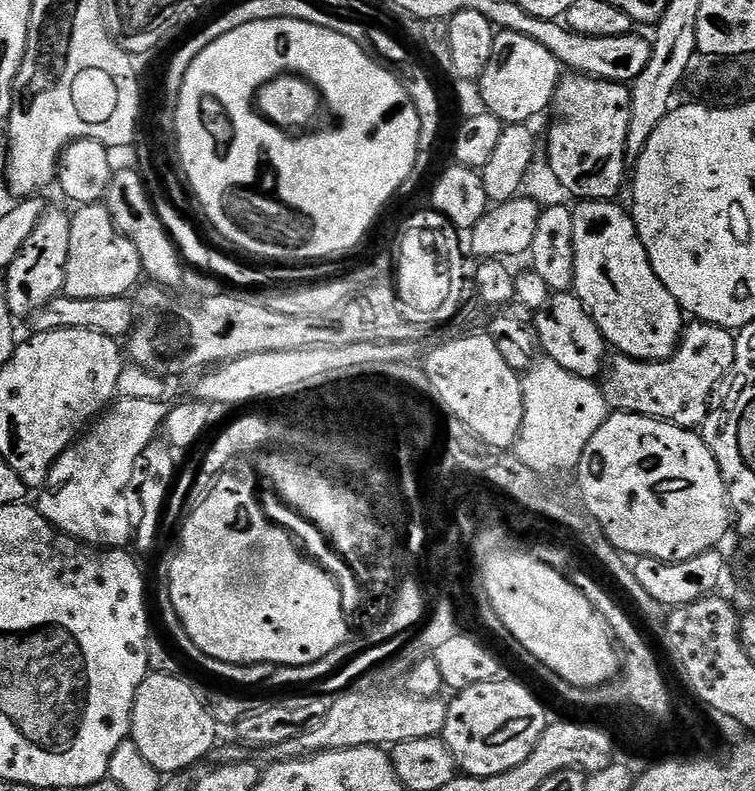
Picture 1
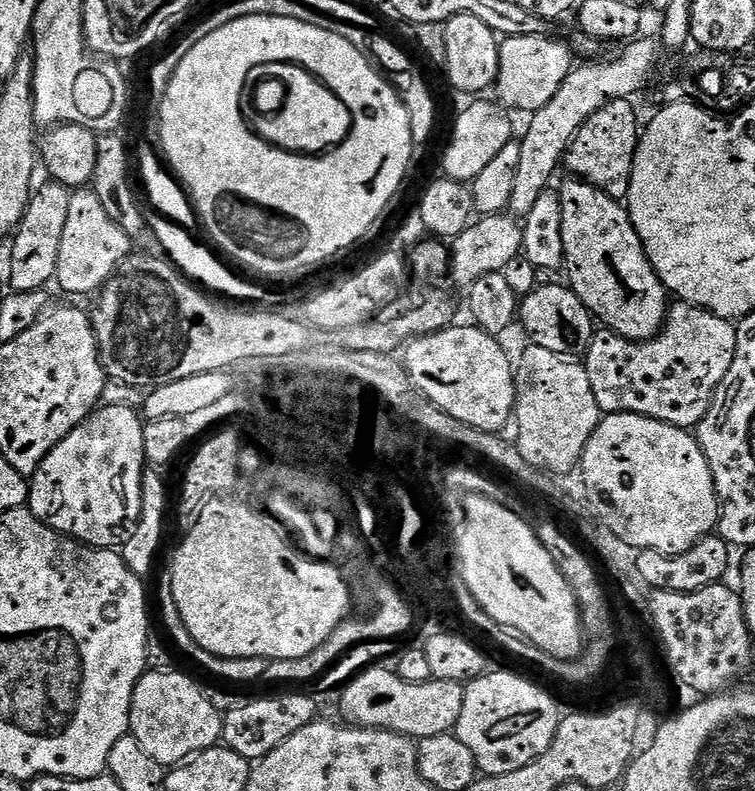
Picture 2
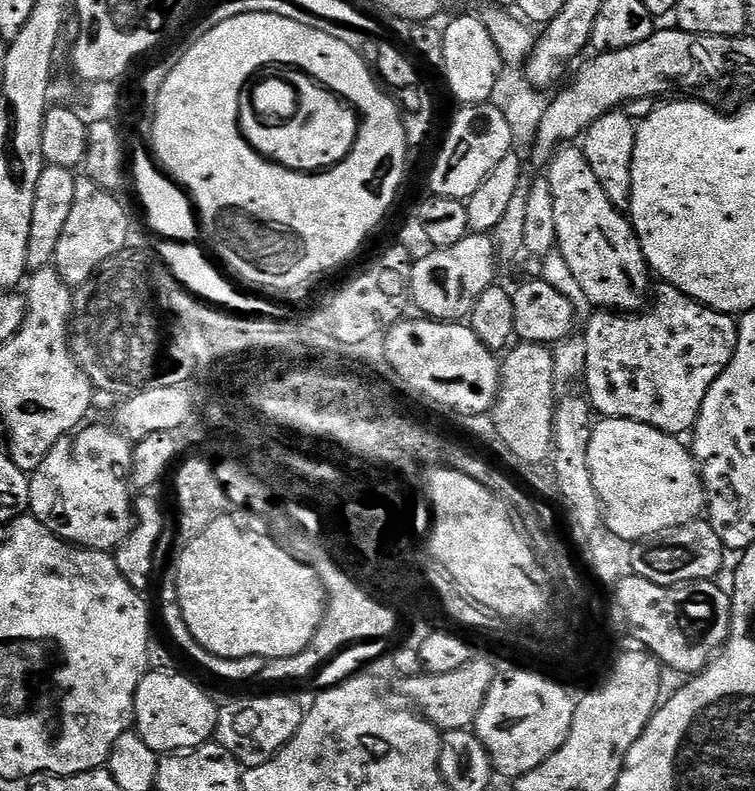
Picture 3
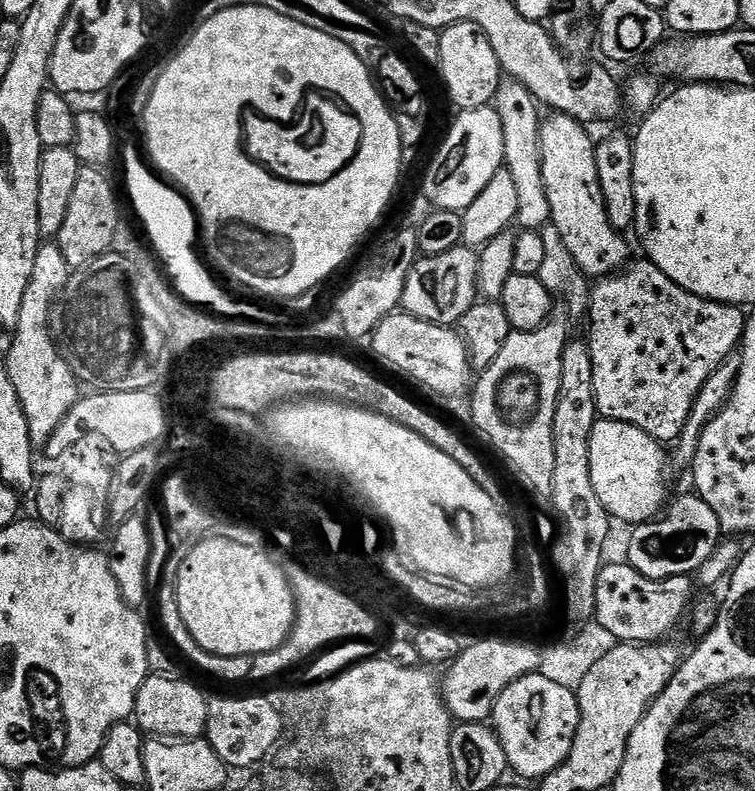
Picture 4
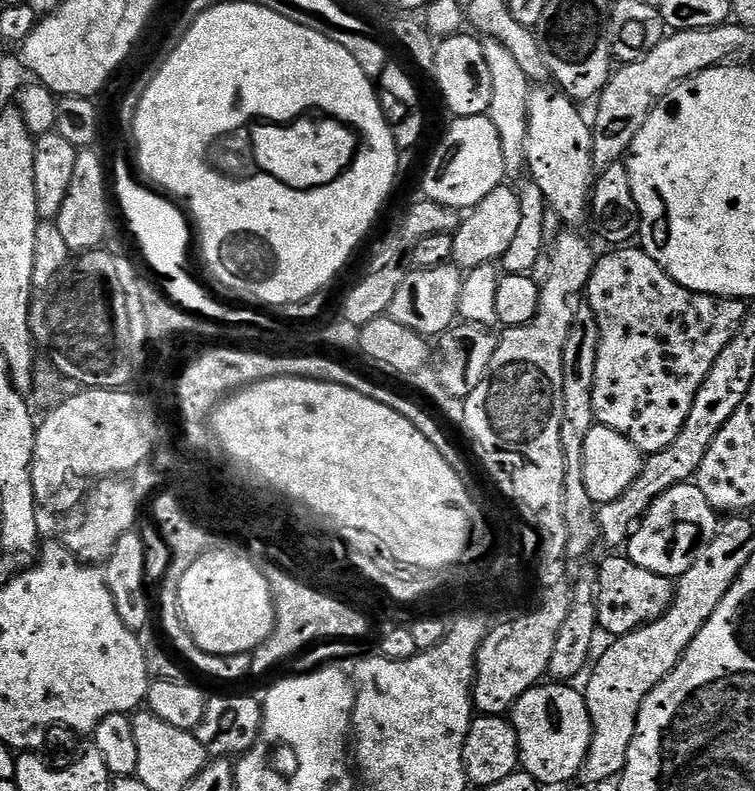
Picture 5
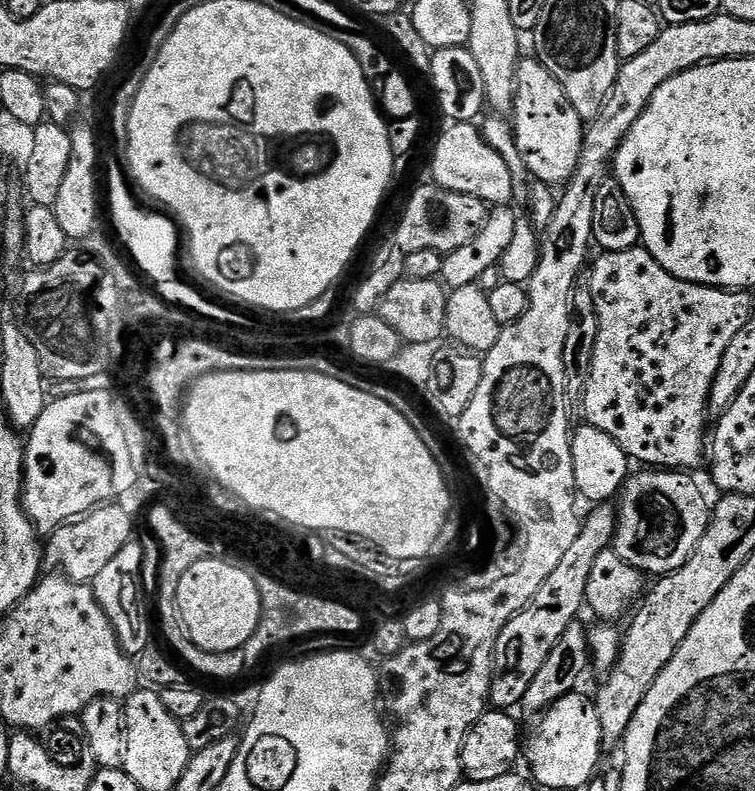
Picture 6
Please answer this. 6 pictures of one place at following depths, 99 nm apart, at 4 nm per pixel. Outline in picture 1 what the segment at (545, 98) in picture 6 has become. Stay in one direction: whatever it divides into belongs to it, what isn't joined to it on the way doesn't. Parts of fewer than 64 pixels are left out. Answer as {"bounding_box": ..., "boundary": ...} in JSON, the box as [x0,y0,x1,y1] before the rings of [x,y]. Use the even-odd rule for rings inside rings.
{"bounding_box":[572,200,686,360],"boundary":[[[580,200],[572,208],[574,218],[574,294],[586,306],[590,318],[604,336],[609,349],[632,360],[665,360],[676,353],[686,327],[686,313],[680,303],[662,286],[654,266],[650,266],[646,246],[642,246],[631,215],[610,200]]]}

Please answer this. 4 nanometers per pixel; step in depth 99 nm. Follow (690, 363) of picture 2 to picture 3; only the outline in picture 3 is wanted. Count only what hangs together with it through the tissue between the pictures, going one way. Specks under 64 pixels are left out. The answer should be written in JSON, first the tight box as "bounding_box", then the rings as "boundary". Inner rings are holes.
{"bounding_box":[582,284,738,438],"boundary":[[[673,284],[657,285],[650,307],[639,314],[593,311],[582,328],[586,338],[582,380],[588,383],[588,403],[601,417],[642,422],[680,438],[696,427],[710,386],[730,366],[738,324],[729,313],[698,303]]]}

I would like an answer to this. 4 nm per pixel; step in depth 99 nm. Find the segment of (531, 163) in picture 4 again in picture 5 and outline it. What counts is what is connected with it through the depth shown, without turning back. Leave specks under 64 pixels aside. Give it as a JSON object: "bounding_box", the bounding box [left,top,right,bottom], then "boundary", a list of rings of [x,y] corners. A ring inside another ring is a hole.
{"bounding_box":[483,38,534,173],"boundary":[[[488,38],[483,41],[483,45],[486,62],[490,66],[490,86],[492,87],[490,106],[486,114],[500,131],[501,152],[504,155],[507,171],[523,173],[526,168],[524,142],[528,138],[528,105],[532,98],[534,84],[502,42]]]}

